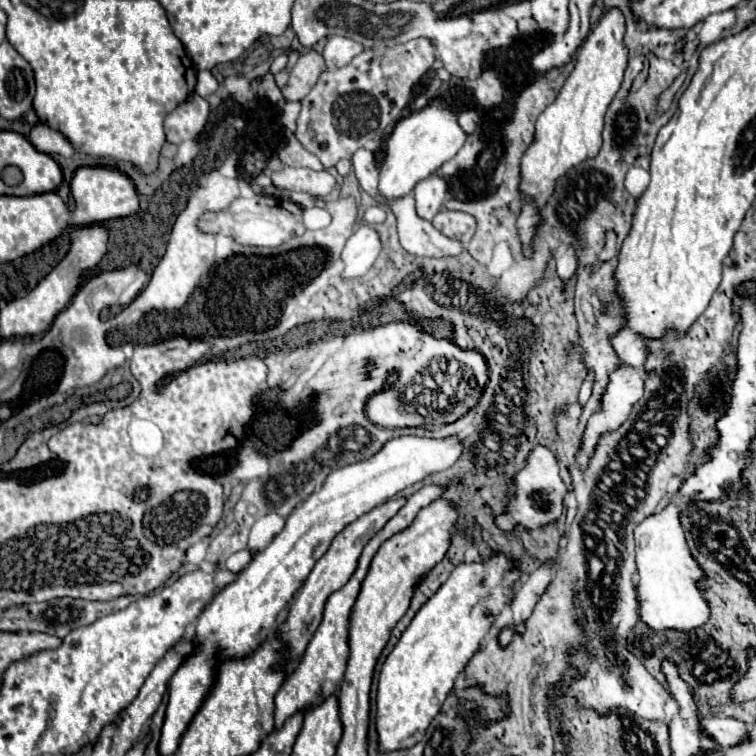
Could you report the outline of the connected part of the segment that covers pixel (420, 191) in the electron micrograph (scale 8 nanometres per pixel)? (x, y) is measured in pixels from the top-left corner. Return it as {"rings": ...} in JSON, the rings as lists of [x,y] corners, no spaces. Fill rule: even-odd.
{"rings":[[[430,176],[418,182],[418,186],[414,188],[418,216],[424,220],[432,220],[440,212],[442,202],[446,200],[446,190],[448,190],[446,180],[438,176]]]}

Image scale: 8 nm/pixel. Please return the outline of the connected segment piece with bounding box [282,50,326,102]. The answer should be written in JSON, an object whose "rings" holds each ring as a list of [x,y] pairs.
{"rings":[[[310,50],[306,54],[302,54],[296,62],[296,66],[290,72],[288,84],[282,88],[282,96],[288,102],[300,102],[302,98],[308,96],[308,92],[312,90],[312,86],[318,82],[320,74],[326,70],[324,66],[324,58]]]}

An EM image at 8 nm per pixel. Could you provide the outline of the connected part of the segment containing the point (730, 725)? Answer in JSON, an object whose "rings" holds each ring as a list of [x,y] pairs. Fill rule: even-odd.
{"rings":[[[702,718],[702,730],[710,734],[722,748],[740,746],[740,742],[748,742],[748,724],[734,718]]]}

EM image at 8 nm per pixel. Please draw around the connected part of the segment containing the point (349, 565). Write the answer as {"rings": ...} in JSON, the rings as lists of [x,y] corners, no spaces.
{"rings":[[[394,498],[394,500],[388,500],[380,506],[376,506],[374,510],[366,512],[364,516],[360,516],[358,520],[354,520],[352,524],[348,524],[330,544],[328,552],[316,562],[316,566],[312,568],[310,576],[306,578],[306,582],[302,584],[300,592],[296,594],[296,598],[290,602],[288,606],[288,616],[286,620],[280,624],[280,638],[284,642],[290,644],[290,652],[292,652],[292,662],[286,666],[288,672],[292,672],[298,664],[298,658],[302,656],[306,644],[310,642],[312,634],[316,632],[320,620],[322,620],[322,610],[324,610],[324,604],[328,600],[328,596],[336,590],[340,590],[340,586],[344,586],[344,582],[348,582],[348,578],[354,574],[356,566],[358,566],[358,558],[364,550],[364,546],[370,542],[370,538],[376,536],[378,530],[382,530],[386,526],[386,522],[398,514],[398,510],[404,506],[406,498]]]}

